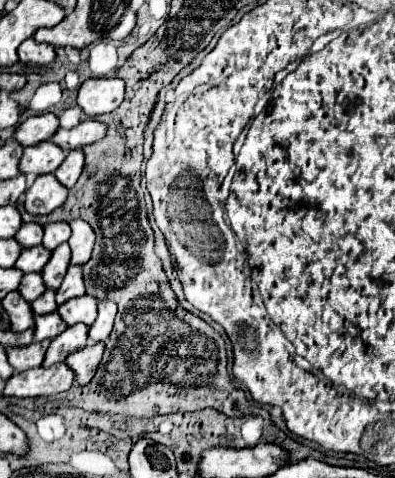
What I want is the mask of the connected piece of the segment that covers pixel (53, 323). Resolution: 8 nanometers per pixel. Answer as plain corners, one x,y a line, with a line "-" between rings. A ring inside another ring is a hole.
50,312
50,314
34,318
34,340
36,342
42,342
46,338
52,340
64,330
66,330
66,324
62,322
62,318
56,312

